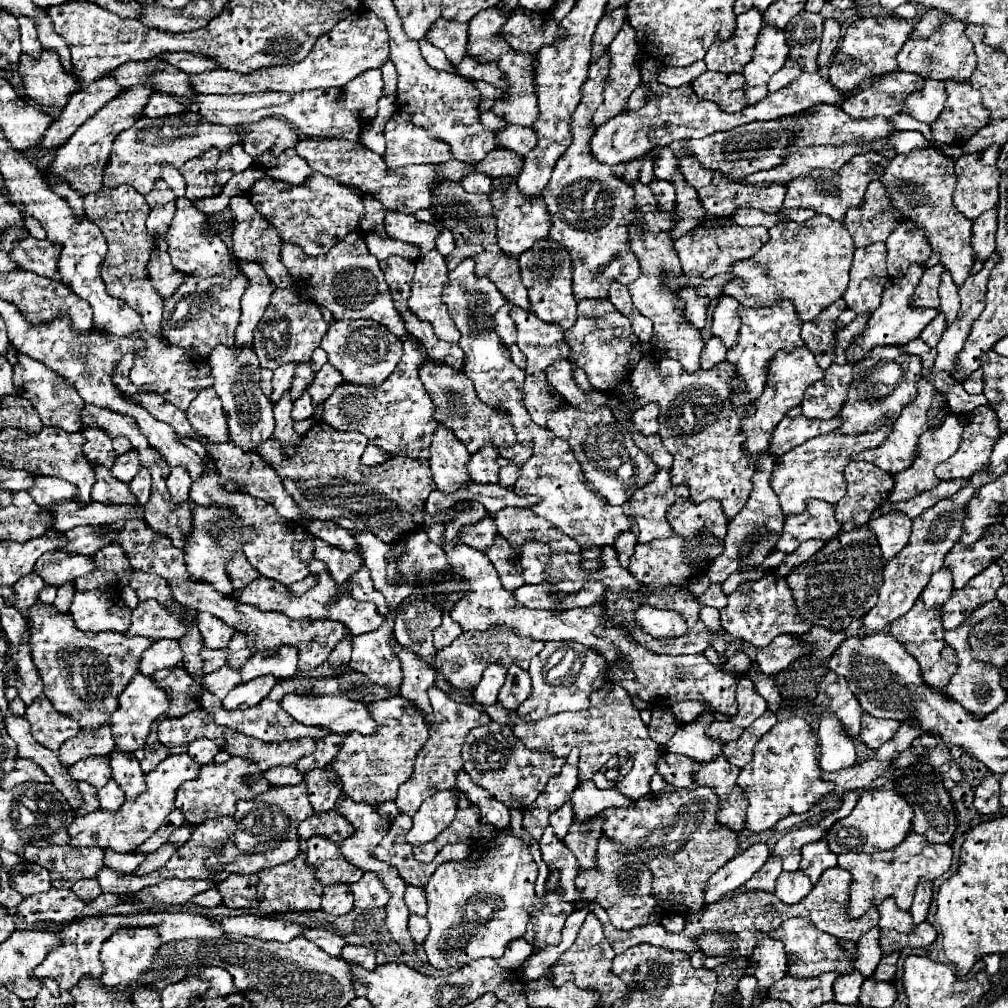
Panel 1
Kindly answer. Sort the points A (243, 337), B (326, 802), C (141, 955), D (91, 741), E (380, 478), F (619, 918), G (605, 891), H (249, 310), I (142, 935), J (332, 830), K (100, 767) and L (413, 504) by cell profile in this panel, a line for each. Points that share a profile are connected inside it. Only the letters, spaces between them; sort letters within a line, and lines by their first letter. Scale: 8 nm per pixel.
A H
B
C I
D
E L
F G
J
K

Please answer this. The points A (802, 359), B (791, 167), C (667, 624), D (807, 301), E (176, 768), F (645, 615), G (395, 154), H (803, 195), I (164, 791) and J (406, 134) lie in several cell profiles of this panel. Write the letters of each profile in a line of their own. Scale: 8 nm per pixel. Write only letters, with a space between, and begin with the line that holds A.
A
B
C F
D
E I
G J
H

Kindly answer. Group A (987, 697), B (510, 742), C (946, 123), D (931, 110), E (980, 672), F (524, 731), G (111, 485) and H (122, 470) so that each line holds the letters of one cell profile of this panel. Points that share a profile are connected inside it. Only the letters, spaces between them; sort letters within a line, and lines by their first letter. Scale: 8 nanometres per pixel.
A E
B
C
D
F
G
H

